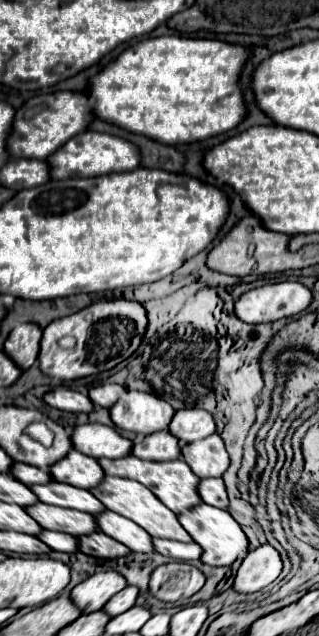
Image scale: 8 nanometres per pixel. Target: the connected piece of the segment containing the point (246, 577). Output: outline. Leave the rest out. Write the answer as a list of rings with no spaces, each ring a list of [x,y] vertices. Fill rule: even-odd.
[[[261,545],[255,551],[249,551],[247,557],[243,559],[233,581],[233,589],[239,593],[259,591],[271,581],[275,581],[279,573],[281,573],[279,553],[269,545]]]

